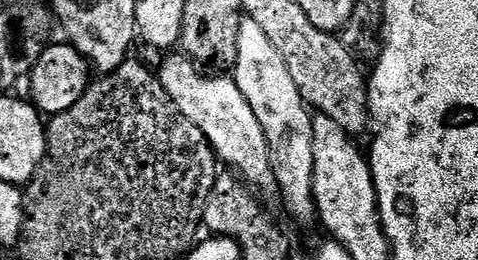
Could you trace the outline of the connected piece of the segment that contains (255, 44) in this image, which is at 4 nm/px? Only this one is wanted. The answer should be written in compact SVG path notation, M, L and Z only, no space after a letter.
M250 16L240 20L237 37L237 59L232 76L264 131L270 151L270 166L274 172L277 192L282 192L286 209L306 225L316 214L314 204L313 116L288 72L284 59Z

